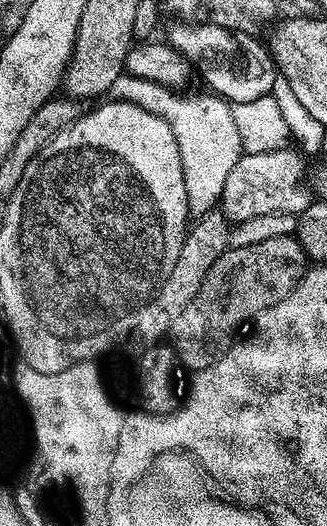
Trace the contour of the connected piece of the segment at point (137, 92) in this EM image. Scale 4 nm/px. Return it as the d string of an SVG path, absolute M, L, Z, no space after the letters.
M126 71L115 80L109 94L112 101L128 101L169 123L181 157L187 211L192 218L198 219L220 204L225 179L229 179L233 163L237 163L244 150L233 123L231 106L227 101L218 95L181 96L183 95L180 92L158 85L147 78L134 77Z

